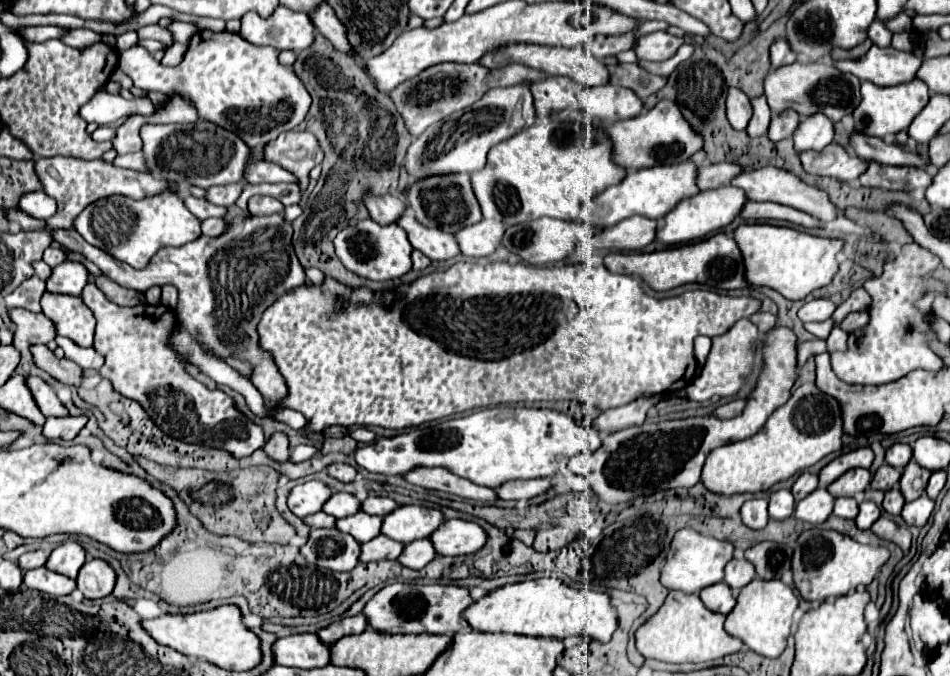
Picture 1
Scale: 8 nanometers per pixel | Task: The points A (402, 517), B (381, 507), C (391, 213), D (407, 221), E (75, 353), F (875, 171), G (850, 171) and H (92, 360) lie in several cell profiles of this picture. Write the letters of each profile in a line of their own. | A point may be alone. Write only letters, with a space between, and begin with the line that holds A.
A
B
C
D
E H
F
G

